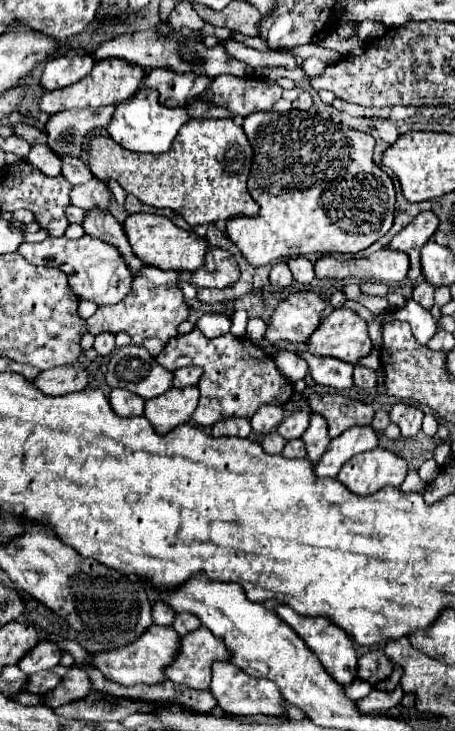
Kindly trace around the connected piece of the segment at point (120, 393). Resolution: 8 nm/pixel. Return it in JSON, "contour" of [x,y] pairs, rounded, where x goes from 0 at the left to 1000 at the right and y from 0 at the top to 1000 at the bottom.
{"contour":[[[244,534],[240,550],[248,564],[257,564],[262,569],[314,569],[319,564],[319,547],[301,539],[284,539],[279,534]]]}

